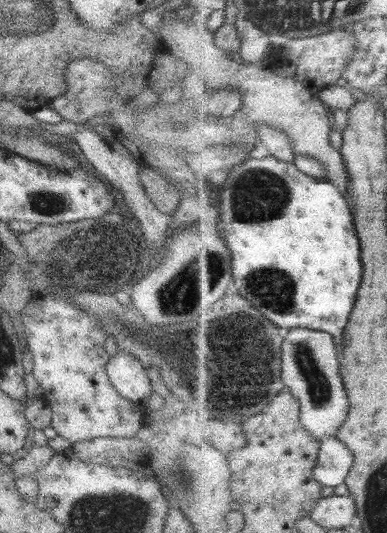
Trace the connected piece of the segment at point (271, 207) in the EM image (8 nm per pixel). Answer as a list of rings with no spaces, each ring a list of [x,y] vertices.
[[[267,156],[263,158],[247,158],[241,165],[232,168],[218,178],[221,184],[221,201],[219,204],[219,224],[217,229],[223,235],[223,239],[227,241],[229,249],[231,249],[231,261],[233,261],[234,283],[243,297],[253,302],[253,306],[257,306],[257,310],[261,310],[265,317],[273,321],[277,326],[292,328],[311,328],[311,330],[322,330],[329,332],[335,338],[335,346],[337,353],[341,354],[344,350],[343,338],[344,330],[348,325],[355,302],[357,302],[357,290],[361,286],[363,280],[363,259],[361,259],[361,241],[357,235],[355,220],[353,220],[353,212],[347,196],[339,192],[337,186],[333,186],[327,180],[315,178],[305,174],[297,168],[295,162],[285,162],[275,156]]]

